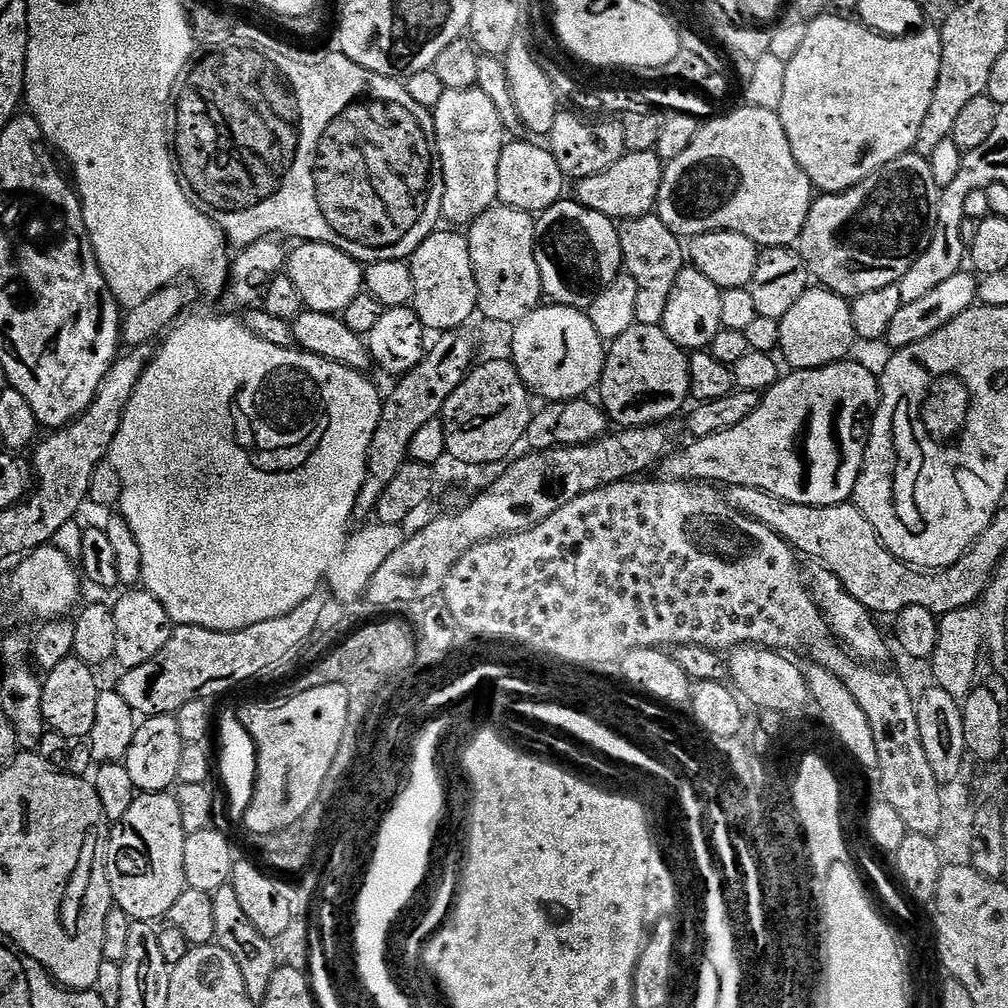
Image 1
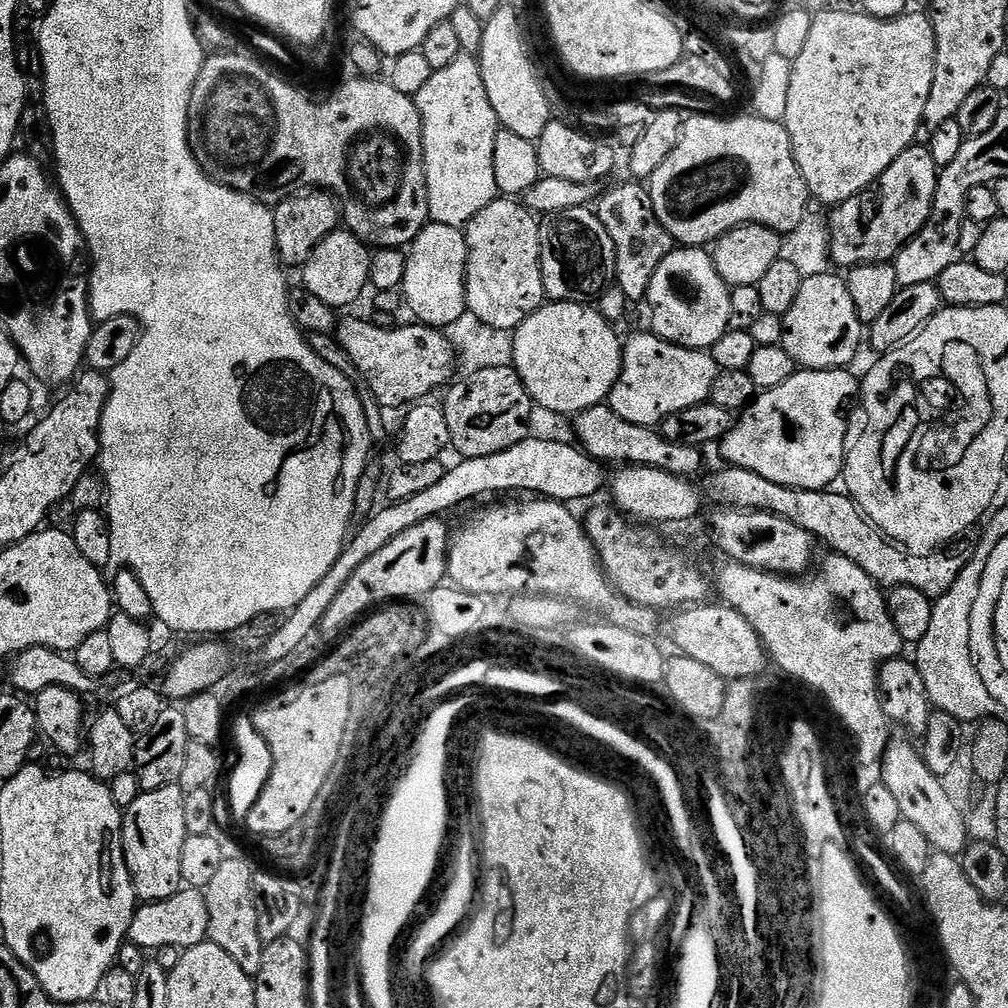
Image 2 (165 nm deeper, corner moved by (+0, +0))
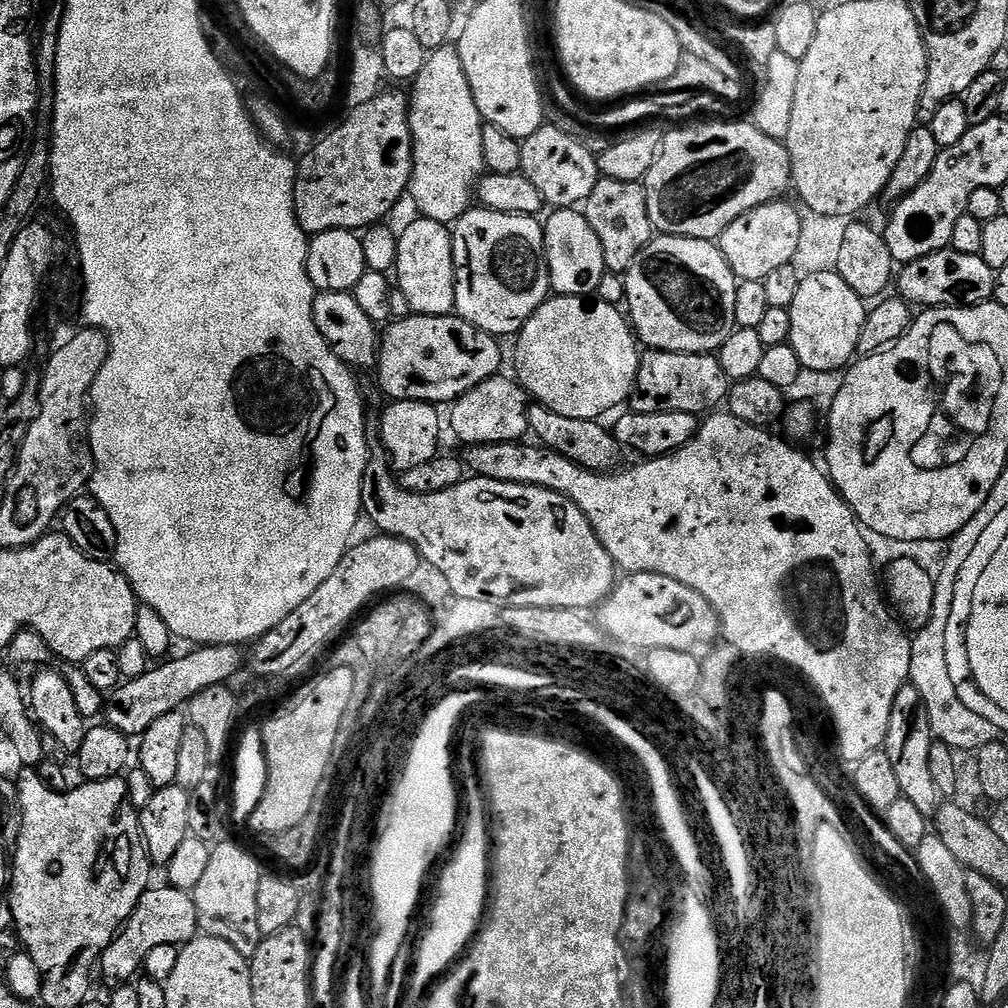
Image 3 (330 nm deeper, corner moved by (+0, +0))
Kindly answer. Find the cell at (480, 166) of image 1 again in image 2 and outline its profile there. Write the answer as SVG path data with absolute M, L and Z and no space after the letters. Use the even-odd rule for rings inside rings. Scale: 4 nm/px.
M461 53L445 69L433 72L429 82L422 86L414 99L423 118L429 219L435 224L463 229L498 196L494 177L494 143L500 127L494 108L490 106L490 98L487 97L479 61L471 53Z

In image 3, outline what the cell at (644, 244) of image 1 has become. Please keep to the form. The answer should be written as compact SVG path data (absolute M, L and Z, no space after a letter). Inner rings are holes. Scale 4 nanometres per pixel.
M601 178L594 186L590 198L584 201L582 211L594 234L598 234L598 242L602 242L602 254L606 258L609 272L627 272L628 267L638 258L638 254L642 254L645 246L654 239L643 183Z

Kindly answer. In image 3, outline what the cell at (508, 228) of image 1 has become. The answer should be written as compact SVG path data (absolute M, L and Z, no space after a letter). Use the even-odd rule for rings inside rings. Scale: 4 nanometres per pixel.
M472 206L451 225L452 253L456 267L455 315L486 334L501 338L519 333L552 292L548 255L544 253L544 225L535 216L502 214L483 206Z

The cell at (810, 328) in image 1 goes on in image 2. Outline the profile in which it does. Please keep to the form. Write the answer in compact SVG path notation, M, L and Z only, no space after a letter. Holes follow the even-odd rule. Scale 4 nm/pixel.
M829 270L813 276L805 275L802 290L798 290L798 298L794 298L794 306L790 306L784 315L782 347L804 370L847 369L848 363L859 354L860 343L866 340L866 326L858 318L858 310L854 310L848 281L843 275L835 276L834 272Z

